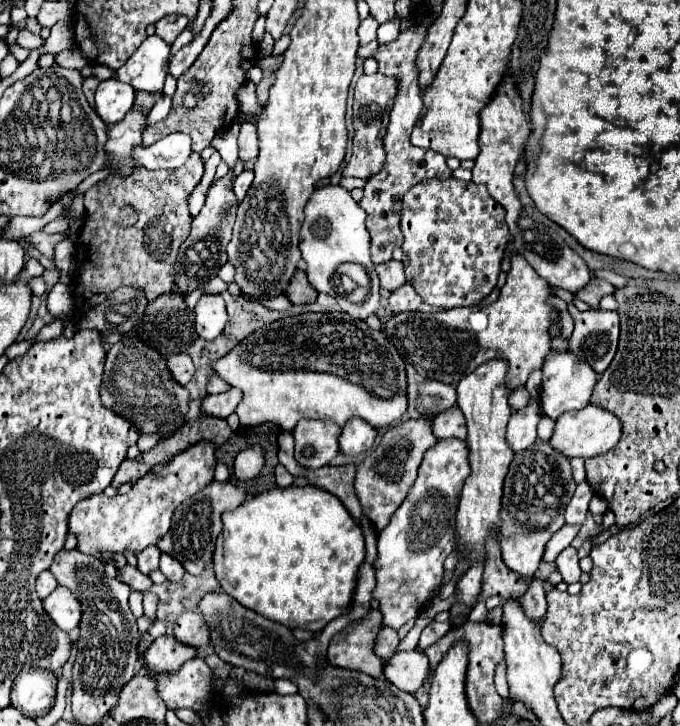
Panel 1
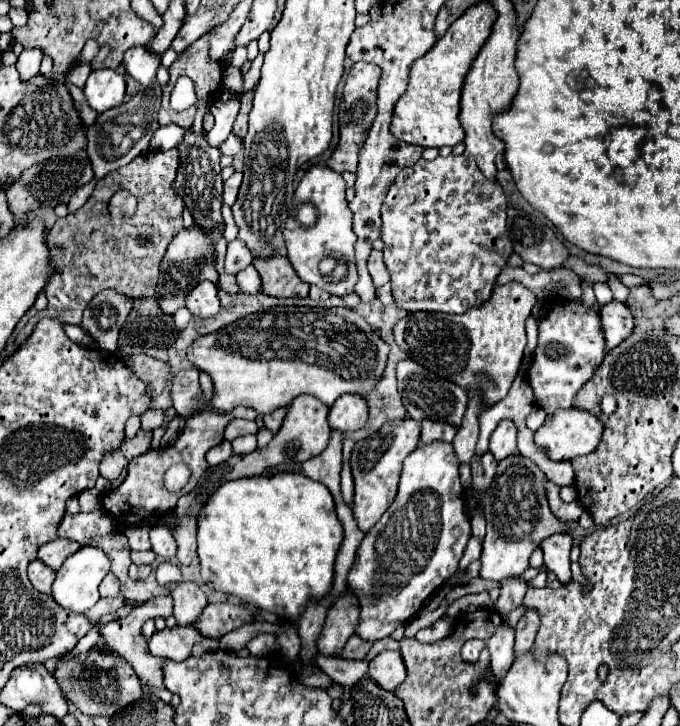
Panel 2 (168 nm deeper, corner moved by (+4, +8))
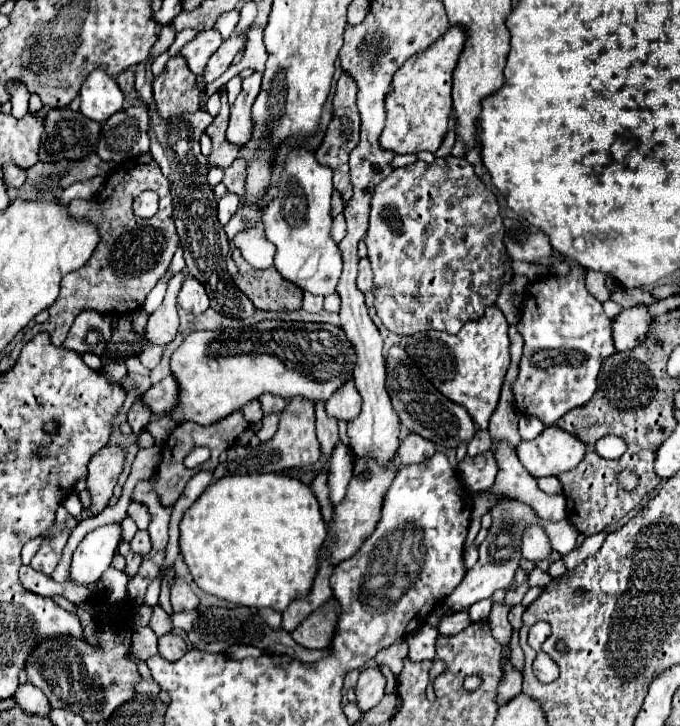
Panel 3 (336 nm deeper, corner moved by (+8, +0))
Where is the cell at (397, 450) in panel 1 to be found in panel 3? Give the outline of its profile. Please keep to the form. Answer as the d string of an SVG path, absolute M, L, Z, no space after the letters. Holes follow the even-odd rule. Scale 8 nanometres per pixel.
M355 457L353 477L349 481L347 495L335 507L333 513L333 531L337 535L337 545L329 545L333 565L349 559L357 551L357 547L361 547L369 539L369 535L373 535L377 527L377 519L381 517L381 503L385 499L385 491L389 491L389 483L393 483L395 475L397 475L397 467L381 467L377 459Z

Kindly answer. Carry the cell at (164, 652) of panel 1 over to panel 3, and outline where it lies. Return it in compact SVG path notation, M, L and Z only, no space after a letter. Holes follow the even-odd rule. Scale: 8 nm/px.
M167 633L167 635L159 637L157 651L159 651L159 655L161 655L163 659L167 659L167 661L177 661L177 659L183 657L183 653L187 651L187 645L185 645L185 641L183 641L179 635Z

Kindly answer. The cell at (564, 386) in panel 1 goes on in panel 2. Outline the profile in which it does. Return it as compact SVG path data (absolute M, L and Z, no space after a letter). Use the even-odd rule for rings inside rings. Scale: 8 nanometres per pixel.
M547 297L547 311L539 319L539 343L527 373L535 403L545 413L569 409L577 391L593 377L605 355L605 337L599 319L599 305L585 305L583 299Z

